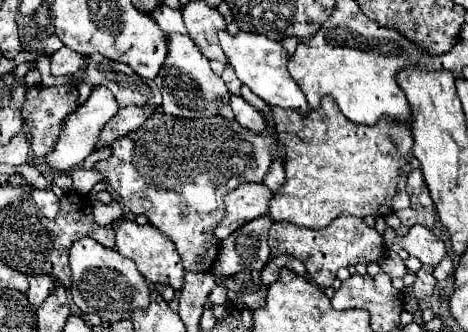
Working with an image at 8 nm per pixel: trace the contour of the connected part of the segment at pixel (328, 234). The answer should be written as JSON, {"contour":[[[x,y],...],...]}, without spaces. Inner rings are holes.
{"contour":[[[349,214],[337,216],[337,220],[333,220],[327,228],[321,228],[321,230],[299,228],[289,222],[273,222],[269,228],[269,248],[273,258],[287,254],[301,260],[303,266],[307,268],[307,274],[313,278],[313,282],[319,288],[329,288],[339,268],[371,264],[385,254],[383,238],[377,234],[377,230],[365,226],[361,218],[355,218]]]}

